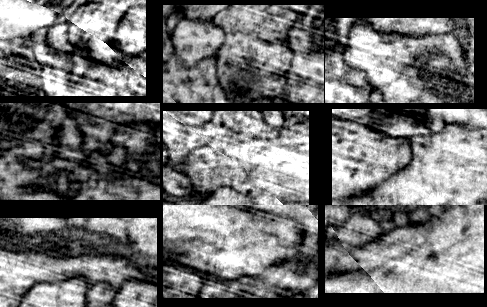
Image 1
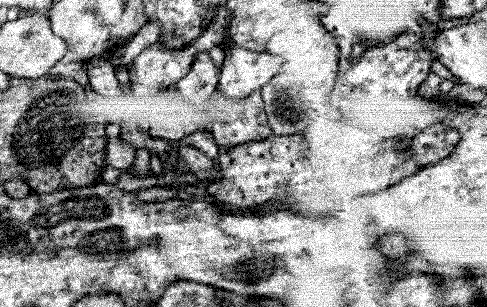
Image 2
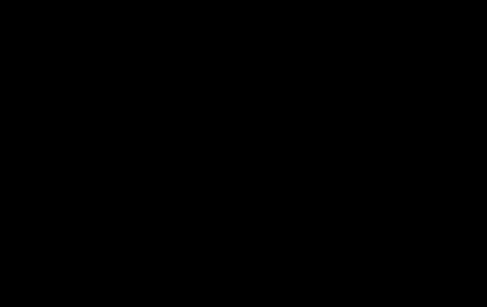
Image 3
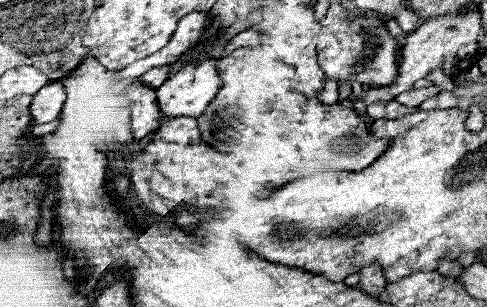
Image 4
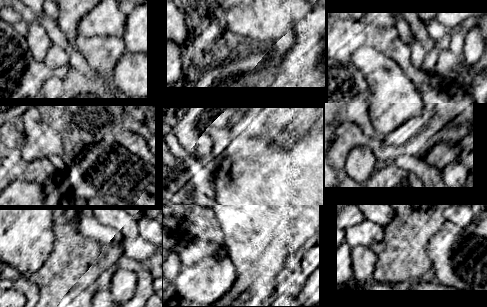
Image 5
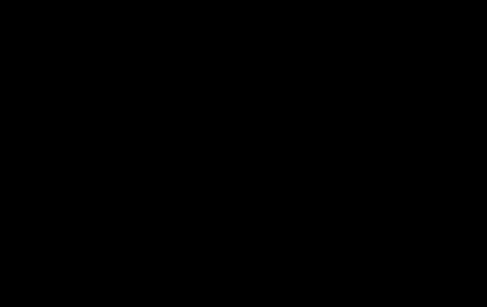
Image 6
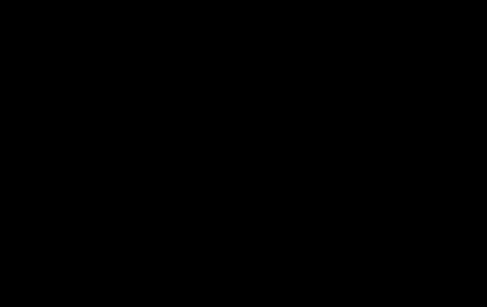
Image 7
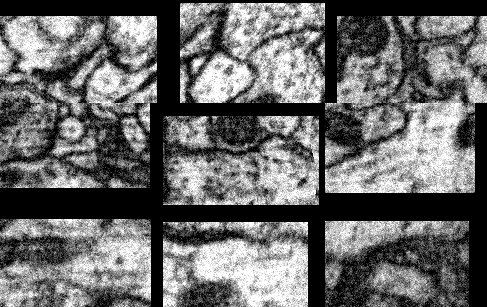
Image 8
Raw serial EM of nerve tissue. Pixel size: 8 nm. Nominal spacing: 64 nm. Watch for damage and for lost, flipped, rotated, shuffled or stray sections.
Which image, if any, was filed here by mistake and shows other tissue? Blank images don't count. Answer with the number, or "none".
5

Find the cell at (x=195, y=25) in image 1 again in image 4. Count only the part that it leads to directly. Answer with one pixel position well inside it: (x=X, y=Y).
(x=187, y=93)

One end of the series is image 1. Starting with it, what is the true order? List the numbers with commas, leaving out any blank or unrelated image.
1, 2, 8, 4

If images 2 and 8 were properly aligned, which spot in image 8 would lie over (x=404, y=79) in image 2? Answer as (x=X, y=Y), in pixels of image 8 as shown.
(x=377, y=88)

